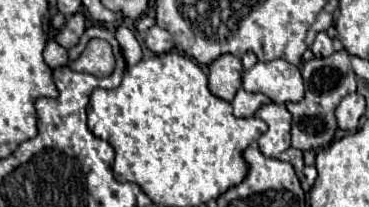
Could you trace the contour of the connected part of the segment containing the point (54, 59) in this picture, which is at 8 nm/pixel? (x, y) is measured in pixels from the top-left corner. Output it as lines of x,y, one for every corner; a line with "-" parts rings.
49,41
47,47
45,47
45,63
51,67
51,69
57,69
57,67
65,67
69,65
69,59
67,59
67,49
61,47
57,41

